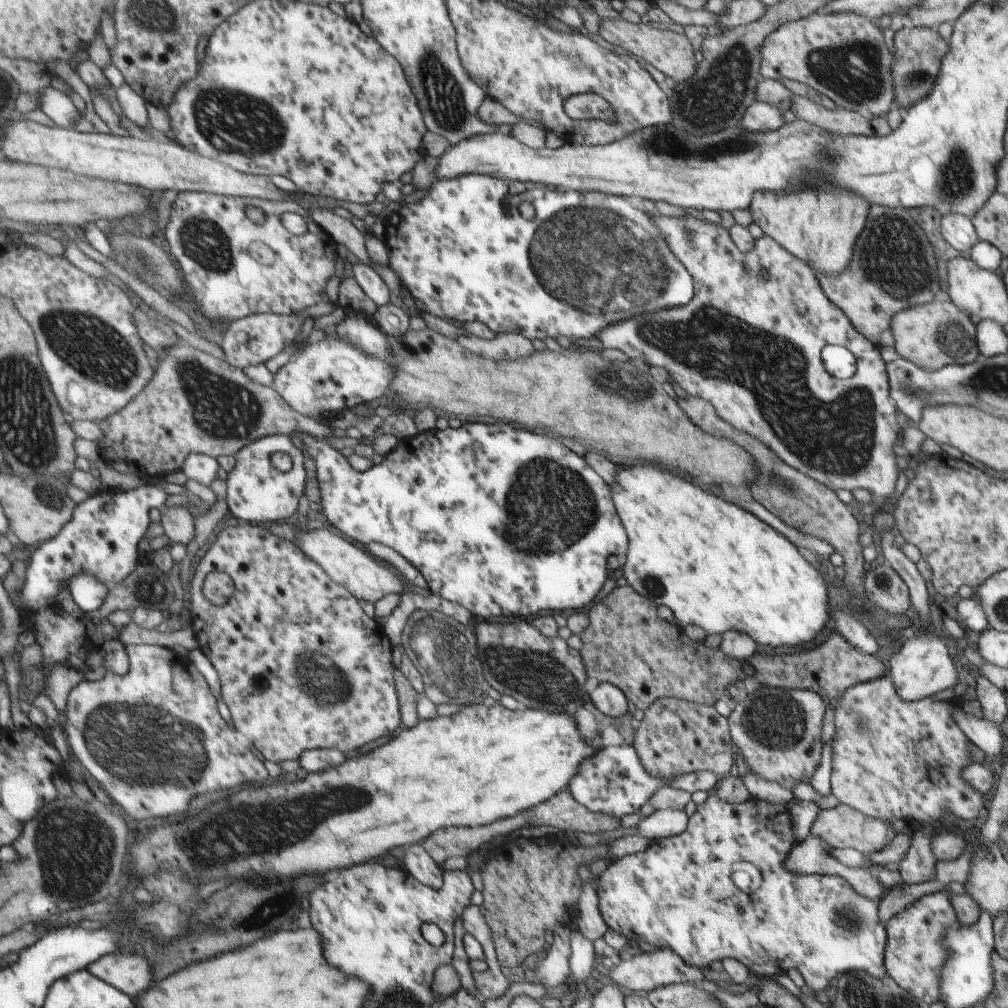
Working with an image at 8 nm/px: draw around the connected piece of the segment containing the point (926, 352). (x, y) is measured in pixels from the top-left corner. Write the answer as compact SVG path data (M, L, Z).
M944 292L938 295L937 299L932 302L913 306L909 309L901 310L892 318L892 333L896 339L893 347L899 356L912 361L916 366L930 371L937 371L945 366L954 365L956 363L966 365L978 360L983 354L978 350L977 326L981 324L974 322L974 318L970 314L966 314L965 310L957 307Z

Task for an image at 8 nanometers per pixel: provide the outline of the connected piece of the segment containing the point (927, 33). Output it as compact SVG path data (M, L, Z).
M906 23L893 37L894 64L893 64L893 93L895 94L896 108L906 113L914 103L928 96L937 84L941 72L942 60L949 52L948 44L940 38L930 27L912 27Z

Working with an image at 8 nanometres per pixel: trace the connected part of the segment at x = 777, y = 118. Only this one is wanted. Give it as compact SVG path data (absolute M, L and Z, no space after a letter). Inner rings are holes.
M754 102L740 121L740 128L751 133L765 133L778 130L784 123L782 113L769 103Z

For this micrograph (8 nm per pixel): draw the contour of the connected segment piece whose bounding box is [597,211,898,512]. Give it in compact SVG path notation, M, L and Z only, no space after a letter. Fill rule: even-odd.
M648 211L650 219L657 224L657 229L663 236L668 246L671 248L672 254L686 267L686 270L693 277L696 284L696 292L693 300L687 305L666 307L652 311L651 313L642 313L633 317L622 319L620 322L613 322L606 325L598 334L600 342L604 348L617 348L625 352L630 358L640 358L649 366L663 366L670 372L668 384L682 387L688 395L700 397L711 402L714 406L718 406L718 414L734 424L734 428L744 430L748 434L754 434L756 438L762 438L762 442L766 442L766 446L772 446L772 450L782 460L789 463L791 467L802 471L802 474L808 475L810 478L816 479L818 482L829 486L834 490L844 488L846 490L856 490L856 488L864 488L872 493L873 499L867 510L886 510L888 503L884 500L894 492L896 486L896 478L898 478L898 470L896 470L896 458L894 458L894 444L898 438L898 424L896 424L896 408L894 408L893 398L888 398L888 364L884 362L880 355L880 349L870 339L861 333L853 325L848 315L837 304L830 302L829 297L818 282L816 272L813 268L806 264L803 260L796 258L790 254L785 248L782 248L776 240L768 235L762 235L755 240L754 246L750 251L741 253L736 243L732 240L729 230L726 230L720 223L711 223L700 218L686 215L684 217L669 217L662 215L658 211ZM826 345L838 345L847 348L855 357L857 369L850 378L839 379L832 376L823 365L821 357L822 349Z

